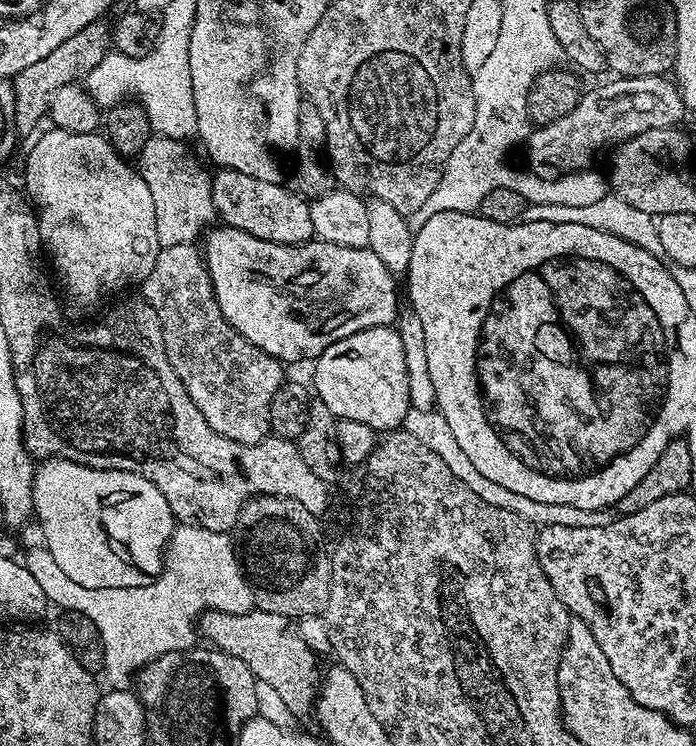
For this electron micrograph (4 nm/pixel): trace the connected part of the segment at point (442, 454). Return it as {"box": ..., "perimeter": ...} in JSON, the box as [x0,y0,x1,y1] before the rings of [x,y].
{"box":[402,407,618,528],"perimeter":[[[411,407],[406,414],[402,428],[403,431],[414,434],[414,438],[418,438],[418,442],[422,442],[422,446],[434,450],[434,454],[438,454],[438,458],[442,458],[442,462],[446,462],[446,466],[452,471],[454,478],[466,482],[466,486],[470,486],[470,490],[474,490],[474,494],[478,494],[478,498],[482,498],[482,502],[490,502],[490,506],[502,506],[502,510],[514,510],[514,514],[526,518],[534,526],[540,528],[546,526],[610,526],[618,518],[617,513],[611,507],[591,512],[590,510],[578,510],[578,506],[534,502],[534,498],[526,498],[523,494],[514,494],[514,490],[506,490],[506,486],[498,486],[498,482],[490,482],[490,478],[485,478],[474,467],[474,462],[470,462],[470,457],[460,449],[458,442],[454,442],[454,434],[446,423],[446,418],[442,418],[442,414],[438,410],[423,412]]]}

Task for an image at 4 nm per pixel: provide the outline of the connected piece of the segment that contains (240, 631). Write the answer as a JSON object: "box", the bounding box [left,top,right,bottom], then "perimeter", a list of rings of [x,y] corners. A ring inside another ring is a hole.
{"box":[198,610,322,717],"perimeter":[[[253,610],[242,614],[205,612],[198,620],[198,632],[209,640],[217,652],[242,658],[263,687],[274,690],[286,702],[289,717],[311,717],[322,680],[321,669],[316,669],[316,656],[312,648],[292,629],[293,621],[282,614]]]}

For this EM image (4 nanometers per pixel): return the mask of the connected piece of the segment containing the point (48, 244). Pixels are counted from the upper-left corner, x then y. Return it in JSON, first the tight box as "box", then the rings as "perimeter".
{"box":[22,127,161,308],"perimeter":[[[53,127],[51,129],[52,132],[48,132],[45,134],[45,136],[40,136],[36,140],[36,145],[33,146],[32,149],[28,152],[28,161],[24,164],[24,184],[22,183],[23,191],[26,193],[29,201],[34,205],[34,211],[39,219],[40,222],[40,238],[43,244],[43,247],[46,249],[46,256],[47,259],[50,261],[52,259],[52,264],[54,267],[57,268],[58,271],[60,271],[60,276],[62,279],[64,279],[64,284],[66,287],[68,287],[68,292],[70,295],[72,295],[72,300],[74,303],[77,304],[80,308],[92,308],[95,306],[96,303],[99,302],[100,299],[103,298],[103,296],[108,296],[111,294],[111,292],[120,292],[123,290],[124,287],[127,286],[127,284],[136,284],[139,285],[142,281],[144,281],[147,276],[150,274],[150,270],[154,270],[154,262],[156,261],[156,255],[160,253],[161,246],[158,242],[158,230],[156,229],[156,219],[154,218],[154,198],[150,198],[150,188],[146,186],[146,182],[141,178],[139,171],[135,167],[132,168],[127,159],[125,157],[121,156],[119,153],[116,152],[115,147],[112,145],[111,141],[108,139],[108,137],[104,134],[101,134],[99,131],[92,132],[92,133],[74,133],[74,132],[68,132],[64,128],[60,127]]]}

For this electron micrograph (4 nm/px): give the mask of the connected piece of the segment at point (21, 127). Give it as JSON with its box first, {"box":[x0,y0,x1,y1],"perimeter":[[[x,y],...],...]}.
{"box":[12,20,112,135],"perimeter":[[[99,20],[84,26],[82,30],[50,52],[46,58],[41,58],[13,77],[12,85],[15,90],[13,125],[21,135],[30,133],[40,118],[45,117],[55,92],[87,77],[98,66],[98,63],[102,62],[102,58],[108,55],[112,46],[111,27],[104,23],[105,21]]]}

